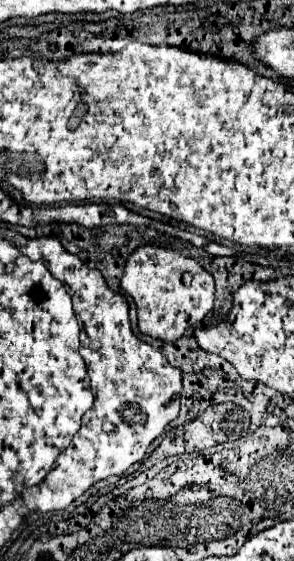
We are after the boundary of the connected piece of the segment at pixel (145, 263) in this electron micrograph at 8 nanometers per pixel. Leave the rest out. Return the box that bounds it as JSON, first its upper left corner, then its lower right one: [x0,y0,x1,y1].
[121,246,215,342]

